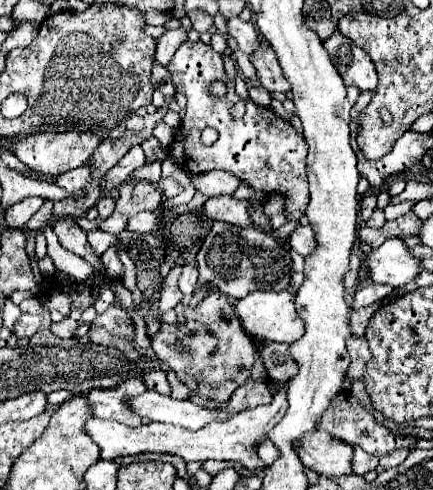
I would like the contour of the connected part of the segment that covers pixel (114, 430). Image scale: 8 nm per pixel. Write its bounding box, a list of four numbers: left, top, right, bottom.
[85,389,287,471]

